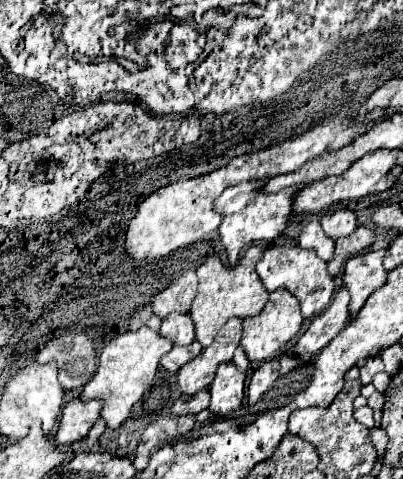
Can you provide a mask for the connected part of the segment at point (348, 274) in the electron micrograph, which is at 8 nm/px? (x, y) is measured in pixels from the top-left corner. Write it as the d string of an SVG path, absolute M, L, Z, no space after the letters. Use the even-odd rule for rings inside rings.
M363 252L347 260L343 270L343 286L351 294L351 302L349 302L351 318L357 316L369 294L375 288L381 288L385 280L387 280L387 272L383 268L383 252Z

